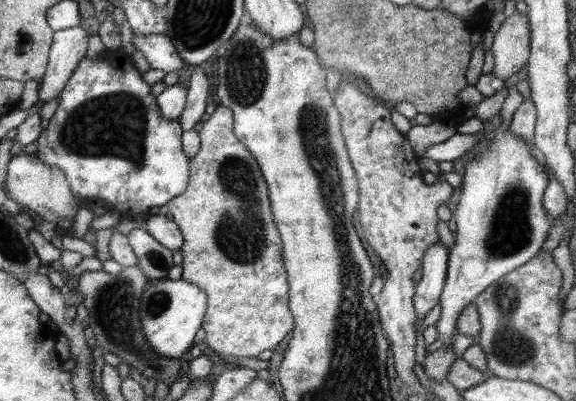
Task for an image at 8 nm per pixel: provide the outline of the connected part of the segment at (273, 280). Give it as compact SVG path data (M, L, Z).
M219 105L198 133L201 148L189 160L186 191L166 204L184 240L180 249L184 256L181 277L206 292L208 307L201 327L206 332L204 341L208 346L224 359L255 364L262 351L274 350L295 326L289 308L288 272L282 261L283 241L274 221L269 187L260 166L233 132L233 112Z

